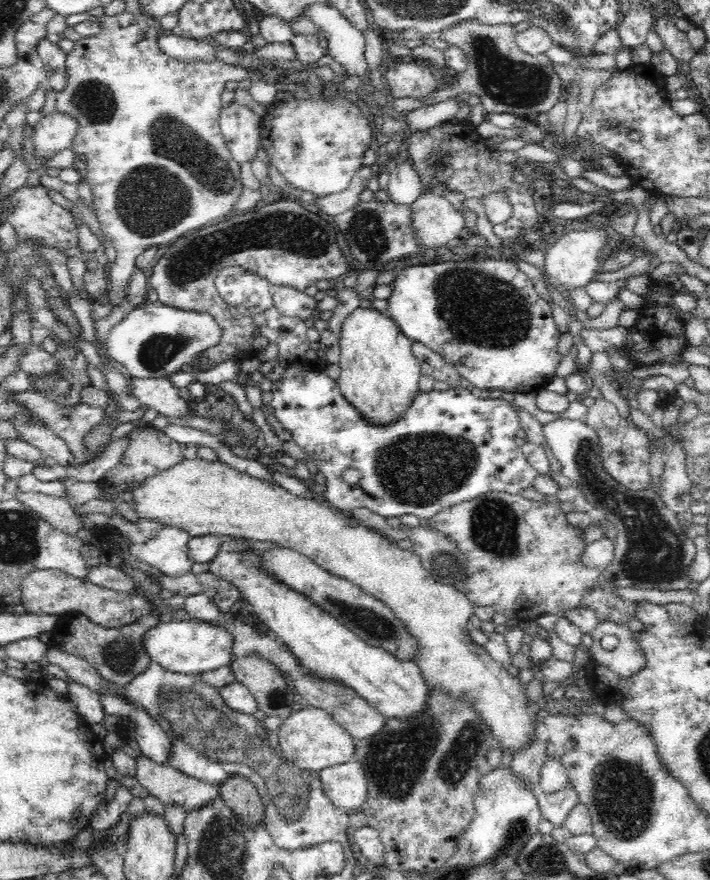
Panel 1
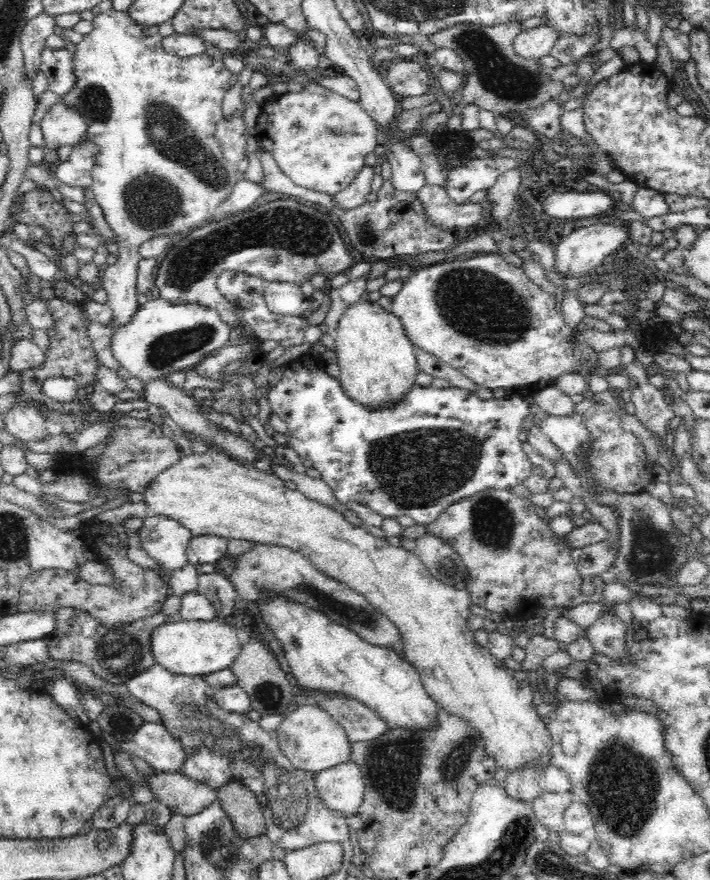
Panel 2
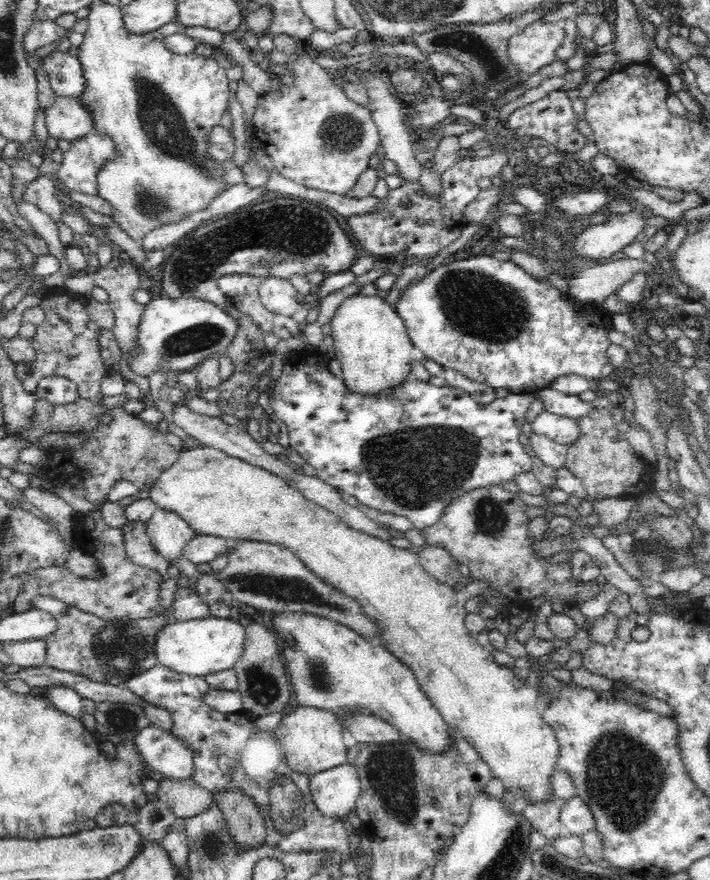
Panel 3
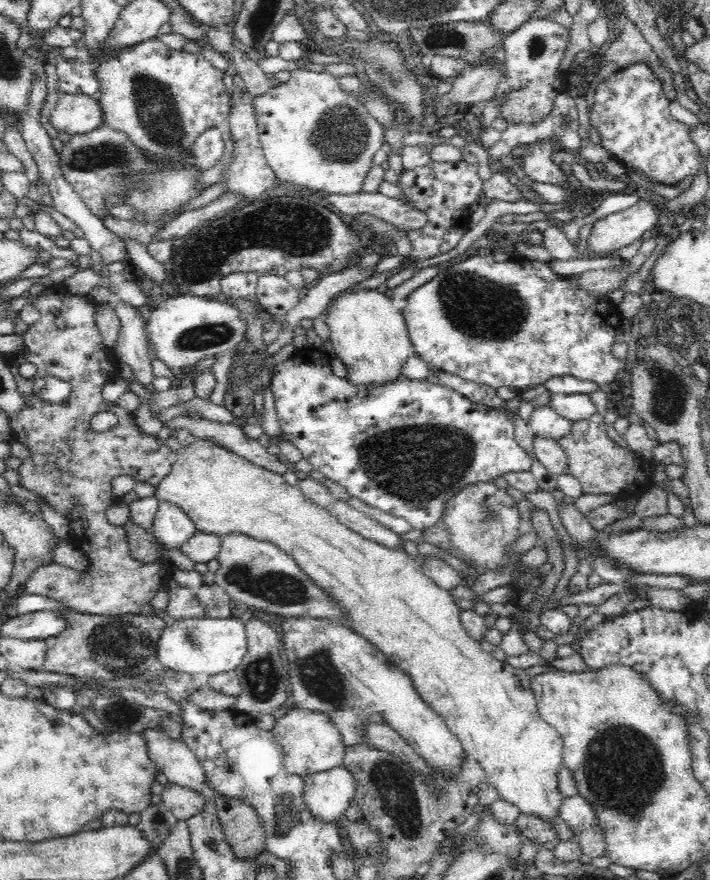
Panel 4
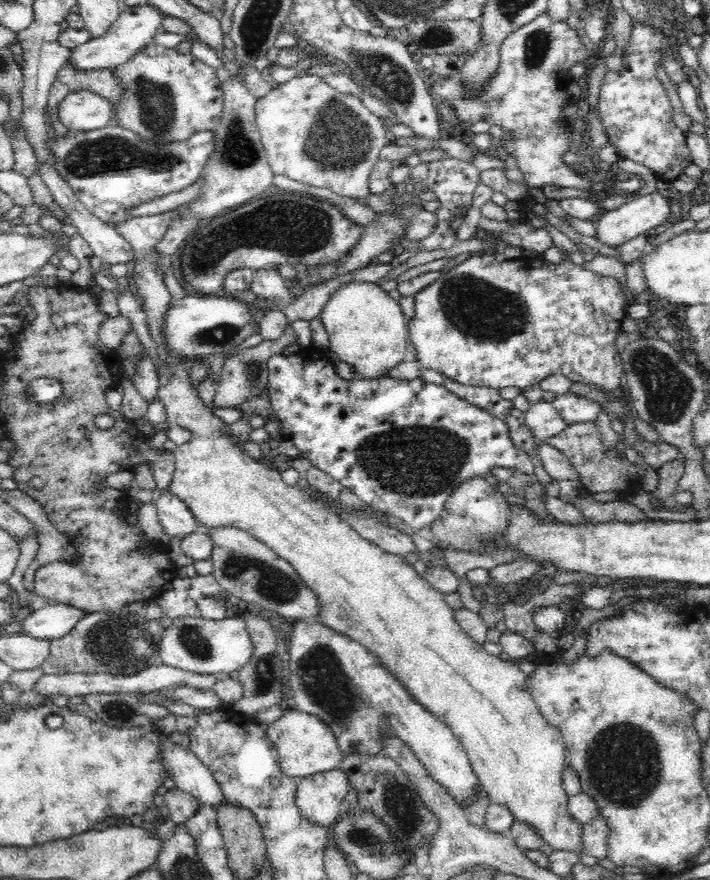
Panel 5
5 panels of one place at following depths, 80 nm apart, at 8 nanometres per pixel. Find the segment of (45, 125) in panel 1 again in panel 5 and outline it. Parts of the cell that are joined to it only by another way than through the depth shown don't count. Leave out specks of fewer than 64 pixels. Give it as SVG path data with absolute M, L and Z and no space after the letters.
M90 91L69 93L58 106L58 122L68 131L89 132L115 124L114 104Z

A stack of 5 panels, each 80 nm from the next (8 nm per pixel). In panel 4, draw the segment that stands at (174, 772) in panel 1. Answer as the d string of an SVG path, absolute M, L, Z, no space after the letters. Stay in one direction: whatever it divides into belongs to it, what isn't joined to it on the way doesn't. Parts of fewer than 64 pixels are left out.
M174 783L165 785L161 792L162 803L164 803L177 820L187 820L188 817L195 815L204 808L206 802L201 800L201 796Z

